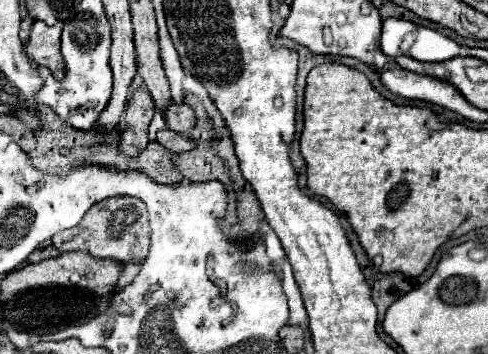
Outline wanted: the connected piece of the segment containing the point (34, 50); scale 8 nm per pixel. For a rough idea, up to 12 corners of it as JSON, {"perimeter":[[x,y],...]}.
{"perimeter":[[35,21],[25,51],[55,79],[65,77],[63,23]]}

